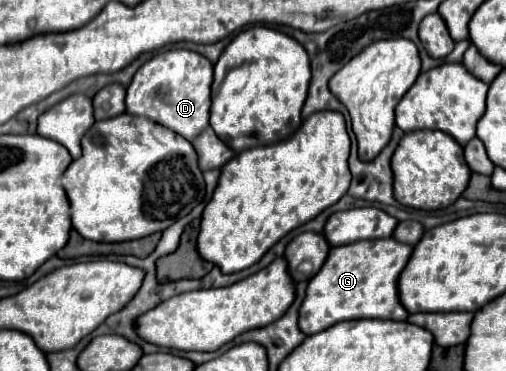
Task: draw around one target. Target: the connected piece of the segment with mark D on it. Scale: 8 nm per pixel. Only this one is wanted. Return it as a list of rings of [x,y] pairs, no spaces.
[[[186,49],[162,51],[136,71],[128,87],[126,111],[130,115],[142,115],[152,121],[158,121],[160,125],[170,127],[188,141],[194,141],[194,137],[198,137],[198,133],[202,133],[202,129],[208,127],[212,105],[212,77],[214,65],[206,57]]]

